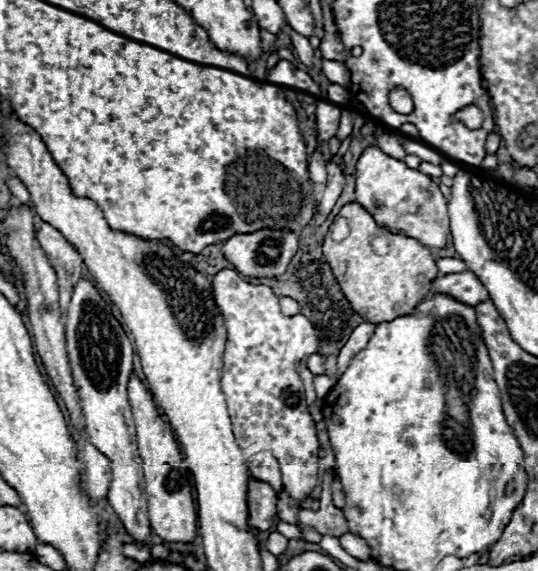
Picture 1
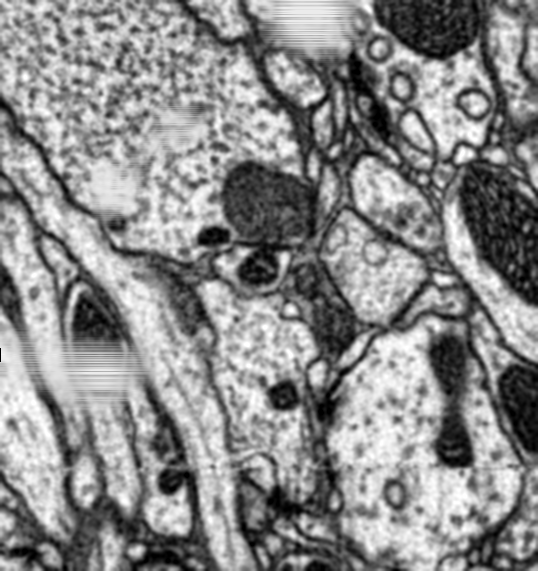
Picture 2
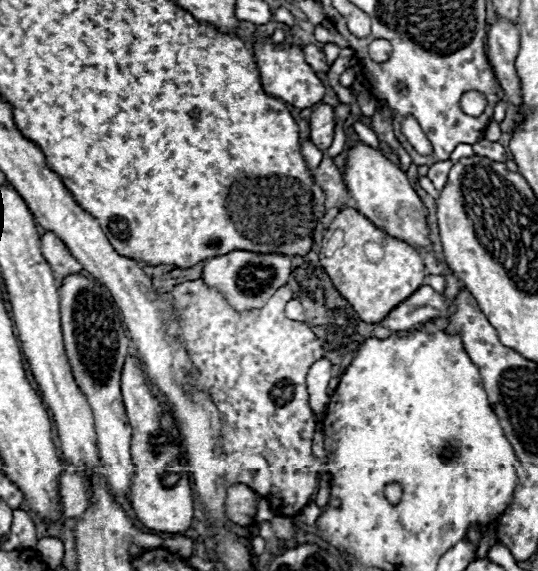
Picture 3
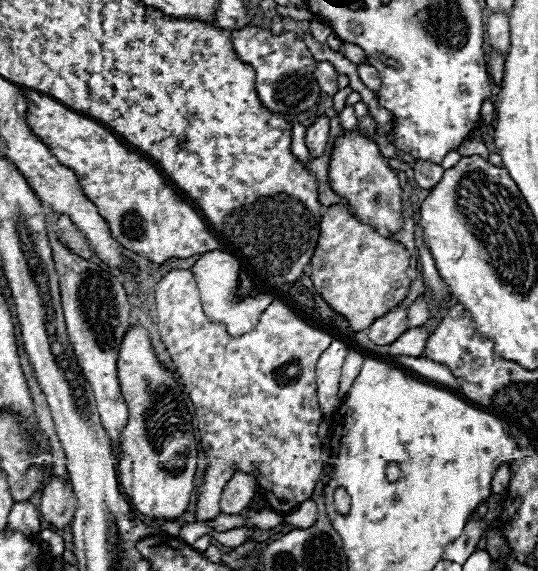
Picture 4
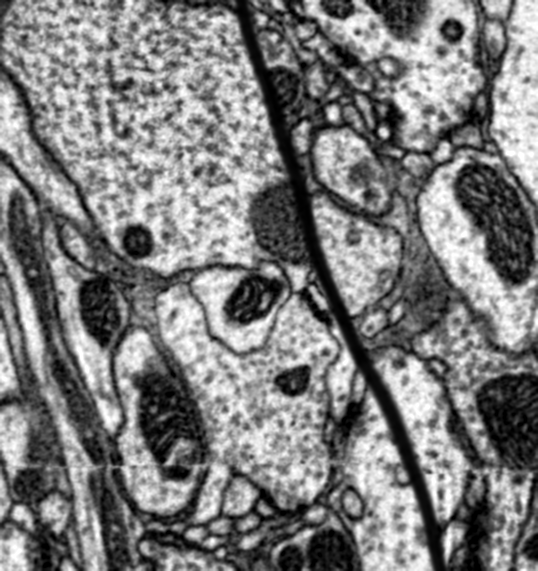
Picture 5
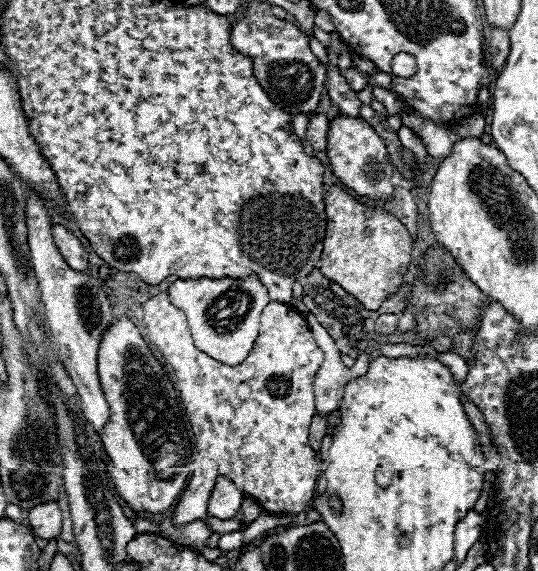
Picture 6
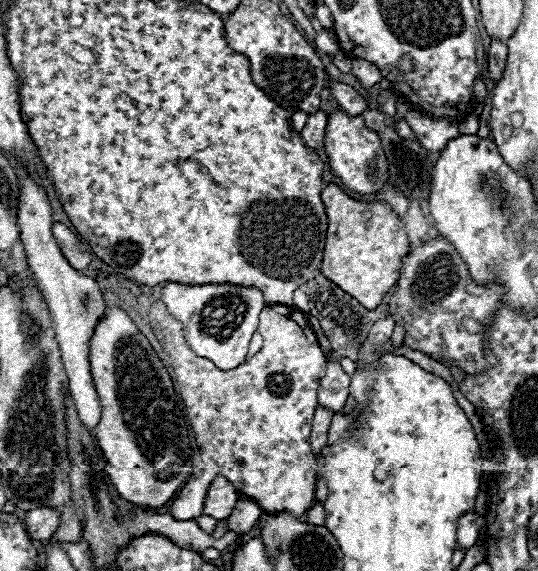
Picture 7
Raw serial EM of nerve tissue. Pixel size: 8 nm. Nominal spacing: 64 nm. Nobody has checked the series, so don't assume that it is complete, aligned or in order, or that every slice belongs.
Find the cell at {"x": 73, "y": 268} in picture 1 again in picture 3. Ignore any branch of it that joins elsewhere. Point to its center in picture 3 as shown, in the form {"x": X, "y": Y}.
{"x": 56, "y": 254}

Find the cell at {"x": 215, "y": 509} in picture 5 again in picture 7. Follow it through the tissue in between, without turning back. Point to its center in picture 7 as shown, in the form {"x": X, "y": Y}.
{"x": 188, "y": 505}

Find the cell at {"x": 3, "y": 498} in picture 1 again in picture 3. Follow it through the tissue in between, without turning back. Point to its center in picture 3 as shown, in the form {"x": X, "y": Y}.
{"x": 5, "y": 490}

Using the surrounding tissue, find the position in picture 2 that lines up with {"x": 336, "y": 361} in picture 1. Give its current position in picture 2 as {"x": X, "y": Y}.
{"x": 334, "y": 368}

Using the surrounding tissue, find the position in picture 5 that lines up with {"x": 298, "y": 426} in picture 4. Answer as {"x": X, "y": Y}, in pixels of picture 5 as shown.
{"x": 305, "y": 432}

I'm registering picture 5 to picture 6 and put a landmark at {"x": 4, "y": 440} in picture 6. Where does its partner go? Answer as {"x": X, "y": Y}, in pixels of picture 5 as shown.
{"x": 8, "y": 439}

